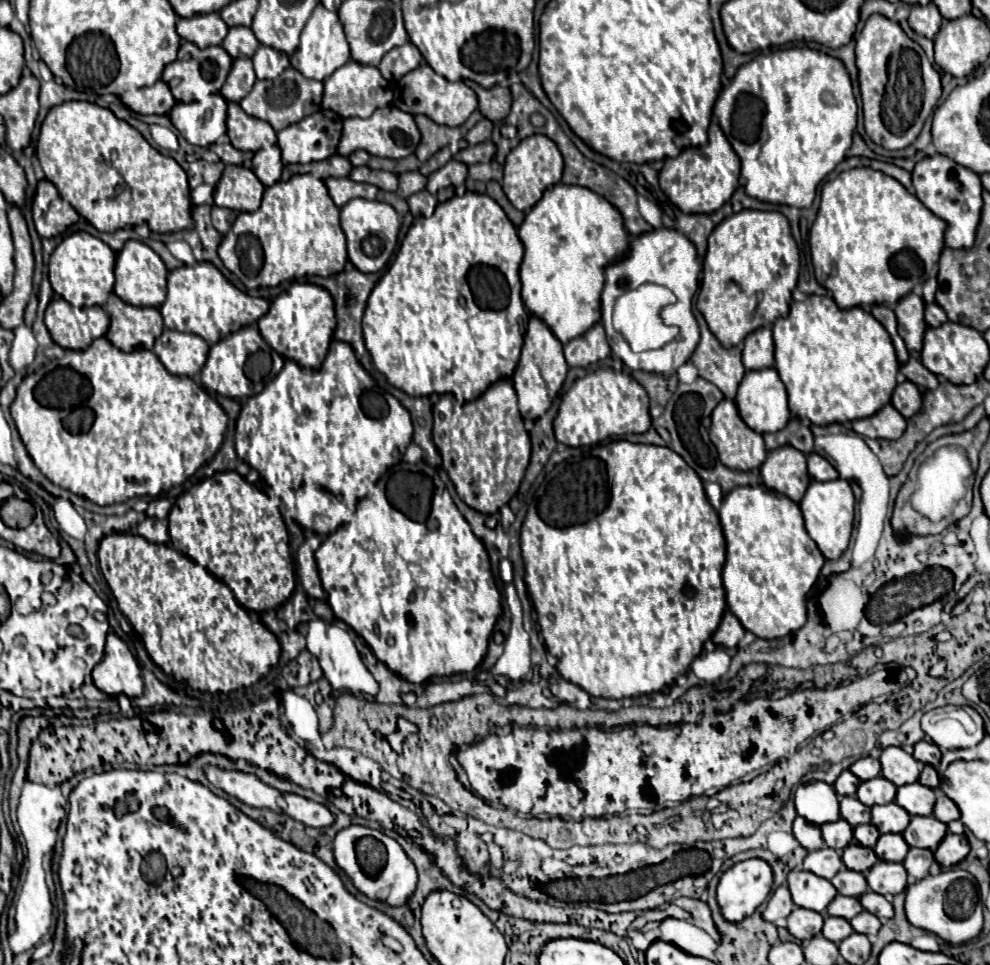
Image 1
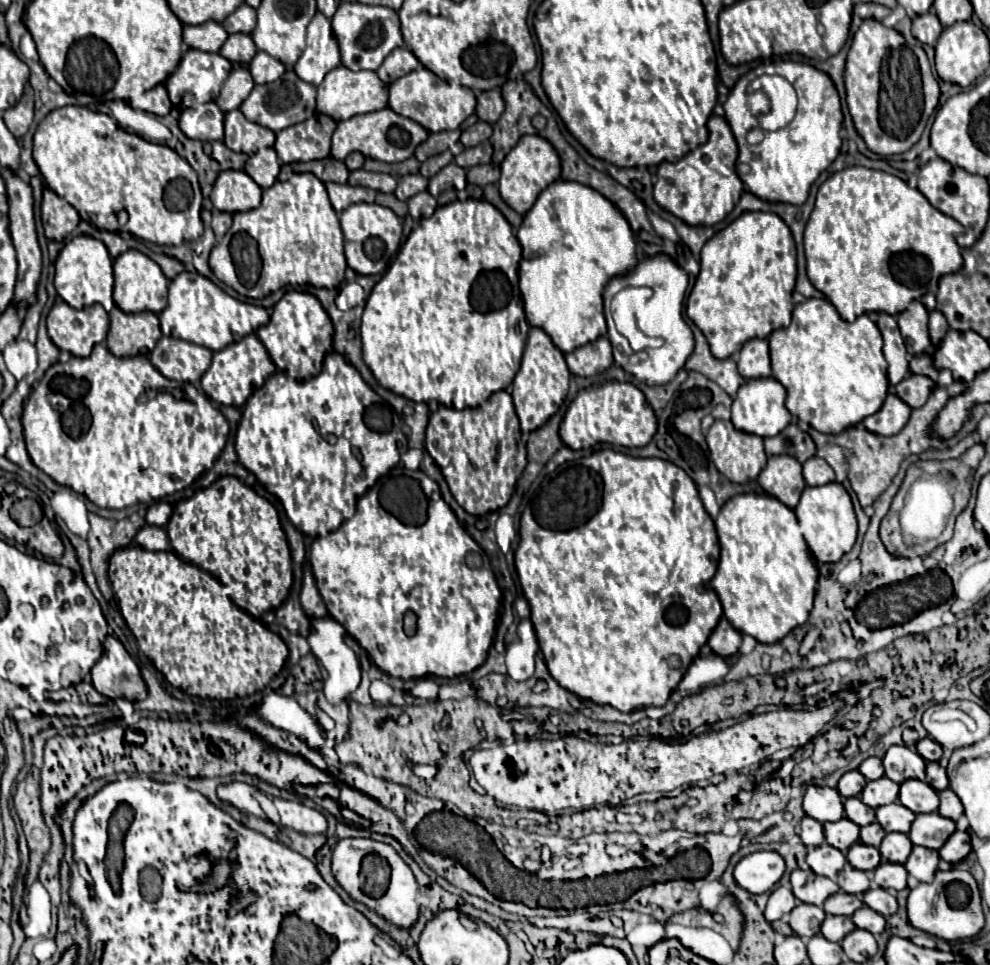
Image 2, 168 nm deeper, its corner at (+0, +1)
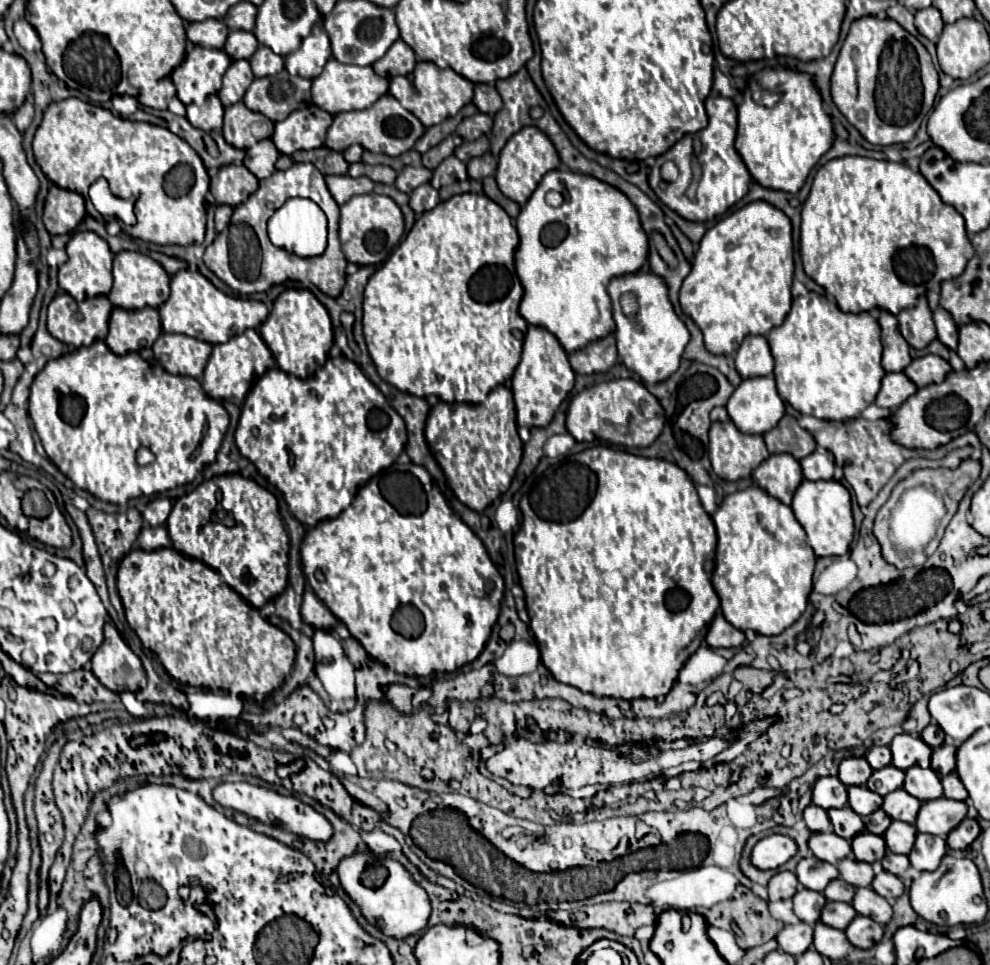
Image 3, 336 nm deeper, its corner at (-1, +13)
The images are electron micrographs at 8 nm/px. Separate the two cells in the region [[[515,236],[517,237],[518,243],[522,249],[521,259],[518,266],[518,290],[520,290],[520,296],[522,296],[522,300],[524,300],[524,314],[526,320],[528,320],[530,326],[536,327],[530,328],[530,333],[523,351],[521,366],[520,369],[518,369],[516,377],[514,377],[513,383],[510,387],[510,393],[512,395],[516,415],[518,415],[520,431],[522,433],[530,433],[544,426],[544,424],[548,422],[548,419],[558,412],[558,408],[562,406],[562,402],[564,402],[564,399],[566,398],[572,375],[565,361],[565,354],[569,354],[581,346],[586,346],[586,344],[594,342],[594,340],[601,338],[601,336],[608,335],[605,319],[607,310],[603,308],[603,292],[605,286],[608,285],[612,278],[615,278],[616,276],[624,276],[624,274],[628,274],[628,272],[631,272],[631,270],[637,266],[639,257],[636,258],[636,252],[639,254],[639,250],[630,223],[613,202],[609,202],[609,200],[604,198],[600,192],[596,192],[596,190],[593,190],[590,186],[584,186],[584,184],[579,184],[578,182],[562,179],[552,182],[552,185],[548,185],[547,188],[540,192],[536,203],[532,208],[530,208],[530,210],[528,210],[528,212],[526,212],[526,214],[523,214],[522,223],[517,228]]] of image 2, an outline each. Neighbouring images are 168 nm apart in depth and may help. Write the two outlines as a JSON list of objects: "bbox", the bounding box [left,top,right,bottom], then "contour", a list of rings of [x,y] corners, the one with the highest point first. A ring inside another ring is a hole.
[{"bbox":[515,180,639,354],"contour":[[[556,180],[540,192],[536,203],[523,214],[515,236],[522,249],[518,266],[520,296],[524,300],[524,314],[530,326],[544,330],[564,354],[586,346],[608,335],[603,308],[603,292],[612,278],[624,276],[637,266],[639,254],[634,231],[628,220],[613,202],[600,192],[578,182]]]},{"bbox":[510,327,572,433],"contour":[[[536,327],[530,328],[529,332],[520,369],[510,387],[513,406],[518,415],[522,433],[538,430],[558,412],[568,393],[572,376],[565,361],[565,354],[552,342],[550,336]]]}]

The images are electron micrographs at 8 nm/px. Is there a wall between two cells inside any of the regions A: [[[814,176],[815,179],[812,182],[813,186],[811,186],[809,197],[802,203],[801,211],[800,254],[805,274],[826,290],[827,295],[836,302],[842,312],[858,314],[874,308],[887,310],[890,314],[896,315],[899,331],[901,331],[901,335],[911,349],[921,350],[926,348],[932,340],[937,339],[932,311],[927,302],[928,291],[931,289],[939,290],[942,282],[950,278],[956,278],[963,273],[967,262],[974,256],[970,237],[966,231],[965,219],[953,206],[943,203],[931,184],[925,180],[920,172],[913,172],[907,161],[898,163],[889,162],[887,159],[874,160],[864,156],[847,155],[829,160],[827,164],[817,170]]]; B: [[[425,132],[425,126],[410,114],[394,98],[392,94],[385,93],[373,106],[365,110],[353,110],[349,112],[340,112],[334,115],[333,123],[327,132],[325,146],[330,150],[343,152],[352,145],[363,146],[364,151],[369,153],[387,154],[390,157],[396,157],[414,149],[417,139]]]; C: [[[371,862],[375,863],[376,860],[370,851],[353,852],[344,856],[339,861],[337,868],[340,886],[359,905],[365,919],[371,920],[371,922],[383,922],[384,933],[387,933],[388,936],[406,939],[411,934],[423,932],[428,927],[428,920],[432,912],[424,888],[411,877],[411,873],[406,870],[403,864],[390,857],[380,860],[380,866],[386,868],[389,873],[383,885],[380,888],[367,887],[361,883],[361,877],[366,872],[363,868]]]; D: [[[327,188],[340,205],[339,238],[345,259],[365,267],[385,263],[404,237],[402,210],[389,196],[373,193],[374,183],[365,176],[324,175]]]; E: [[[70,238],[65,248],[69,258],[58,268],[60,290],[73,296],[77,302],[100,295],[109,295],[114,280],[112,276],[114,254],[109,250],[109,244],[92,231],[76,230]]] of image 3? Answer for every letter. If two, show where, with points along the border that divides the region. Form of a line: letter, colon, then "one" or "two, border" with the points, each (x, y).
A: two, border (926, 295), (922, 295), (913, 305), (905, 307), (896, 315)
B: one
C: one
D: two, border (372, 193), (353, 195), (340, 205)
E: one

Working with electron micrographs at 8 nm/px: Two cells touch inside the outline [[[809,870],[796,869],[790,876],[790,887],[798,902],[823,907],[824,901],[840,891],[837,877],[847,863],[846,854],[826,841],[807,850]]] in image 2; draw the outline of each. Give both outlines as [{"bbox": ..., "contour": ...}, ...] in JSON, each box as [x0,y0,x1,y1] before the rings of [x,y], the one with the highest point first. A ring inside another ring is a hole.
[{"bbox":[805,841,847,881],"contour":[[[826,841],[820,846],[809,848],[805,860],[814,873],[834,881],[837,881],[838,873],[847,863],[846,854]]]},{"bbox":[790,869,840,907],"contour":[[[811,869],[793,870],[790,876],[790,887],[798,902],[823,907],[824,901],[840,891],[837,881],[819,876]]]}]

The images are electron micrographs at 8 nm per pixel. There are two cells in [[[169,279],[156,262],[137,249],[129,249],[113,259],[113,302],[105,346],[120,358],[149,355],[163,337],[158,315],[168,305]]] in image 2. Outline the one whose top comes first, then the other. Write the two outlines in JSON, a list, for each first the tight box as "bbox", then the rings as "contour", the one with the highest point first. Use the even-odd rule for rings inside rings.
[{"bbox":[113,249,169,315],"contour":[[[129,249],[113,259],[113,302],[127,314],[152,312],[159,315],[168,305],[169,279],[156,262],[137,249]]]},{"bbox":[104,306,163,356],"contour":[[[114,306],[109,317],[110,327],[104,344],[114,356],[148,356],[163,337],[158,315],[152,312],[127,314]]]}]

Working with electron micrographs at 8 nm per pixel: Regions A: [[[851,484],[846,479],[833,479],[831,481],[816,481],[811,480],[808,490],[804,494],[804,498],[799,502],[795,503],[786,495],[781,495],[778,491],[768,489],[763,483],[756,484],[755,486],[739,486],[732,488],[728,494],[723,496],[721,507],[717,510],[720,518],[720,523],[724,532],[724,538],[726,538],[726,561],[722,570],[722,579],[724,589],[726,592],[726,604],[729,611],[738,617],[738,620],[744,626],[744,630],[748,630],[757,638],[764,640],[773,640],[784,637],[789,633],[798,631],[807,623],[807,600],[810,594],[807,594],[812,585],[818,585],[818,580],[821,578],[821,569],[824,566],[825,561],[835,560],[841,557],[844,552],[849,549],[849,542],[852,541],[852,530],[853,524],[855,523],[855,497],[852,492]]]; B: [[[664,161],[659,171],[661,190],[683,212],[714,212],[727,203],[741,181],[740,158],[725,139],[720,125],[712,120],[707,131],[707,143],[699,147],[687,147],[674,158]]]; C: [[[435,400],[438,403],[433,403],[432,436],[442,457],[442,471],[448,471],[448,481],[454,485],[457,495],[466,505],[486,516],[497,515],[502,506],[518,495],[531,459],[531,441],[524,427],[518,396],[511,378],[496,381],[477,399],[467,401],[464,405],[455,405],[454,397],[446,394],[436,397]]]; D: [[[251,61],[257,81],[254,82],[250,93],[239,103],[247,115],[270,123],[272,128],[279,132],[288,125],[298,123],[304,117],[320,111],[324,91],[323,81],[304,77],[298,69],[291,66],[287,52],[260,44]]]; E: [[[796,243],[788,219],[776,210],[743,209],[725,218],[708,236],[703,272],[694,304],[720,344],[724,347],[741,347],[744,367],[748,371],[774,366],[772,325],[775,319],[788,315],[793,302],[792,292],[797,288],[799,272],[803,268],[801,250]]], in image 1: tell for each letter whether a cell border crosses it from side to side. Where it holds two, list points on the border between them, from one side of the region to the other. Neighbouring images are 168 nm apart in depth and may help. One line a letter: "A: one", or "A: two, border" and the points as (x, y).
A: two, border (799, 503), (805, 531), (821, 554), (827, 559)
B: one
C: one
D: two, border (290, 66), (273, 78), (257, 80)
E: two, border (771, 328), (769, 326), (760, 326), (752, 330), (744, 338), (741, 347)

